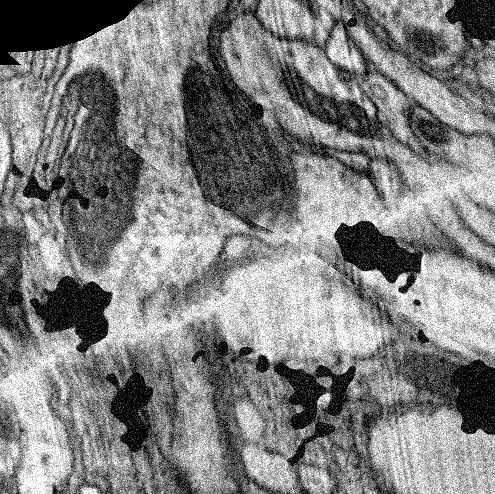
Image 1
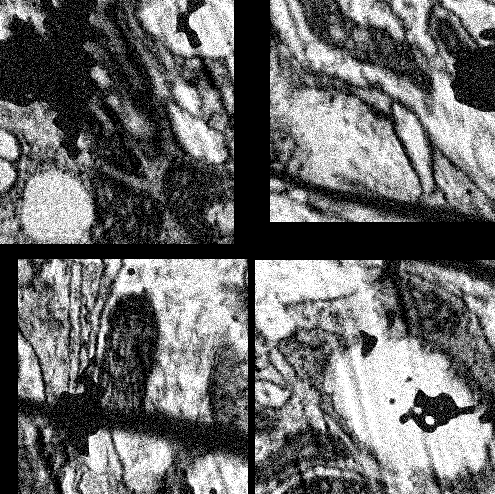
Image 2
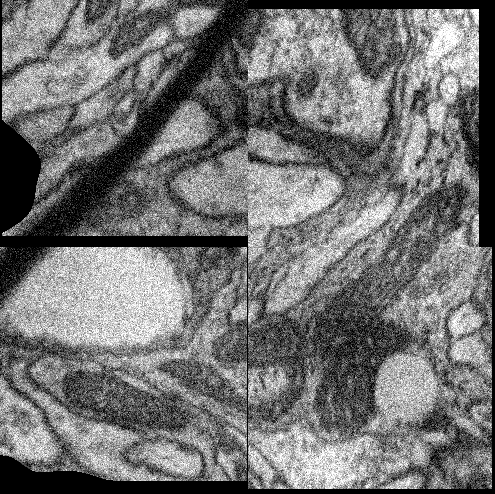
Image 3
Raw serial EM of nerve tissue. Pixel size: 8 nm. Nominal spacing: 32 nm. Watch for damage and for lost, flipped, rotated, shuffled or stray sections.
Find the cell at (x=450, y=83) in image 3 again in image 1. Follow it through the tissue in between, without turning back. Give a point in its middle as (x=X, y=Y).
(x=35, y=230)

